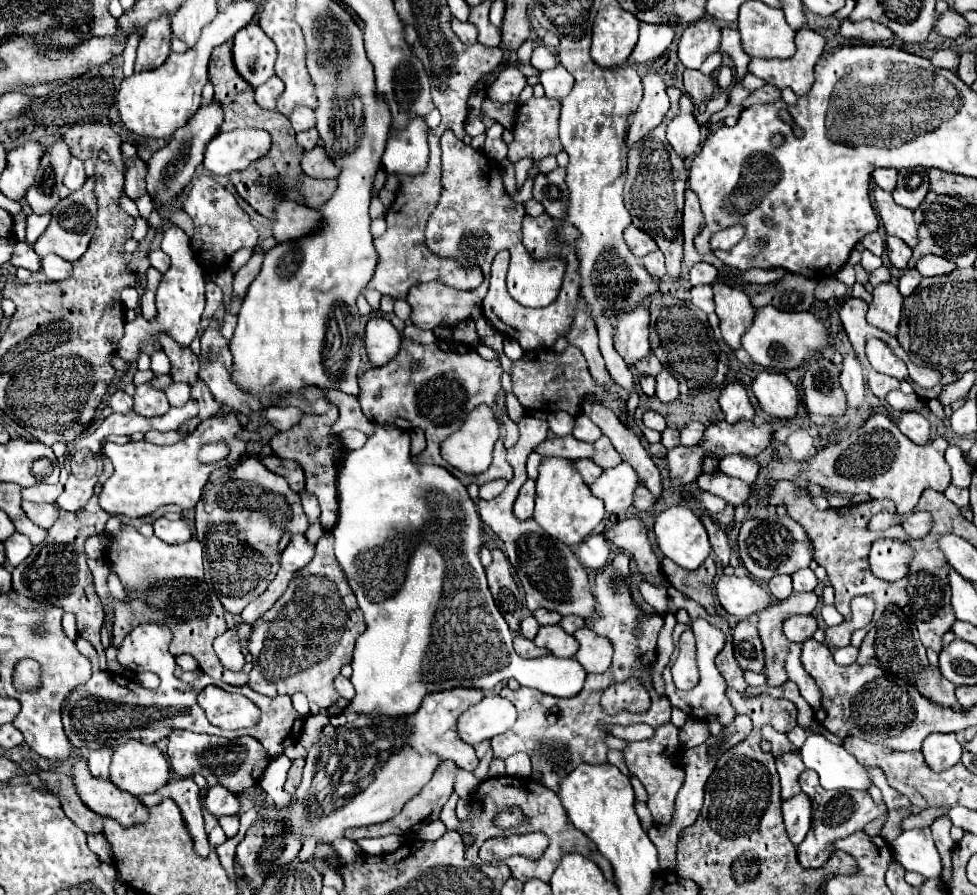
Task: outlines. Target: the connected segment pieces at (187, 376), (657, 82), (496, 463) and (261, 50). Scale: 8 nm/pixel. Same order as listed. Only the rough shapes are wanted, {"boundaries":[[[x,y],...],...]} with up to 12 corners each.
{"boundaries":[[[159,333],[157,341],[173,365],[171,377],[195,385],[199,357]],[[655,71],[643,75],[643,101],[629,127],[631,147],[669,111],[667,85]],[[497,443],[493,465],[481,475],[455,475],[463,485],[483,485],[495,479],[513,479],[505,461],[505,447]],[[257,23],[237,31],[233,61],[253,87],[275,75],[275,43]]]}

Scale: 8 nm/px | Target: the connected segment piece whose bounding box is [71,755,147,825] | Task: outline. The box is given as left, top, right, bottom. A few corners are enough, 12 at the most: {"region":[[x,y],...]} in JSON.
{"region":[[83,755],[71,777],[91,811],[121,825],[145,821],[147,807],[111,779],[93,777]]}

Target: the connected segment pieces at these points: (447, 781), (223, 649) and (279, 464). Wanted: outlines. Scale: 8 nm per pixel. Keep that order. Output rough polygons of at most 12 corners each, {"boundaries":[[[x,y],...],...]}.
{"boundaries":[[[445,761],[399,815],[347,829],[347,839],[407,835],[439,819],[455,765]],[[227,629],[215,639],[215,653],[225,669],[245,665],[239,637]],[[275,455],[261,463],[287,479],[297,493],[305,489],[305,473],[297,461]]]}

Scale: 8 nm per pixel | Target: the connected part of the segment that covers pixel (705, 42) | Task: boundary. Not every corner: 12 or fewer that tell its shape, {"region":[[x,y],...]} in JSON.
{"region":[[689,23],[679,39],[679,59],[699,69],[719,51],[721,27]]}

